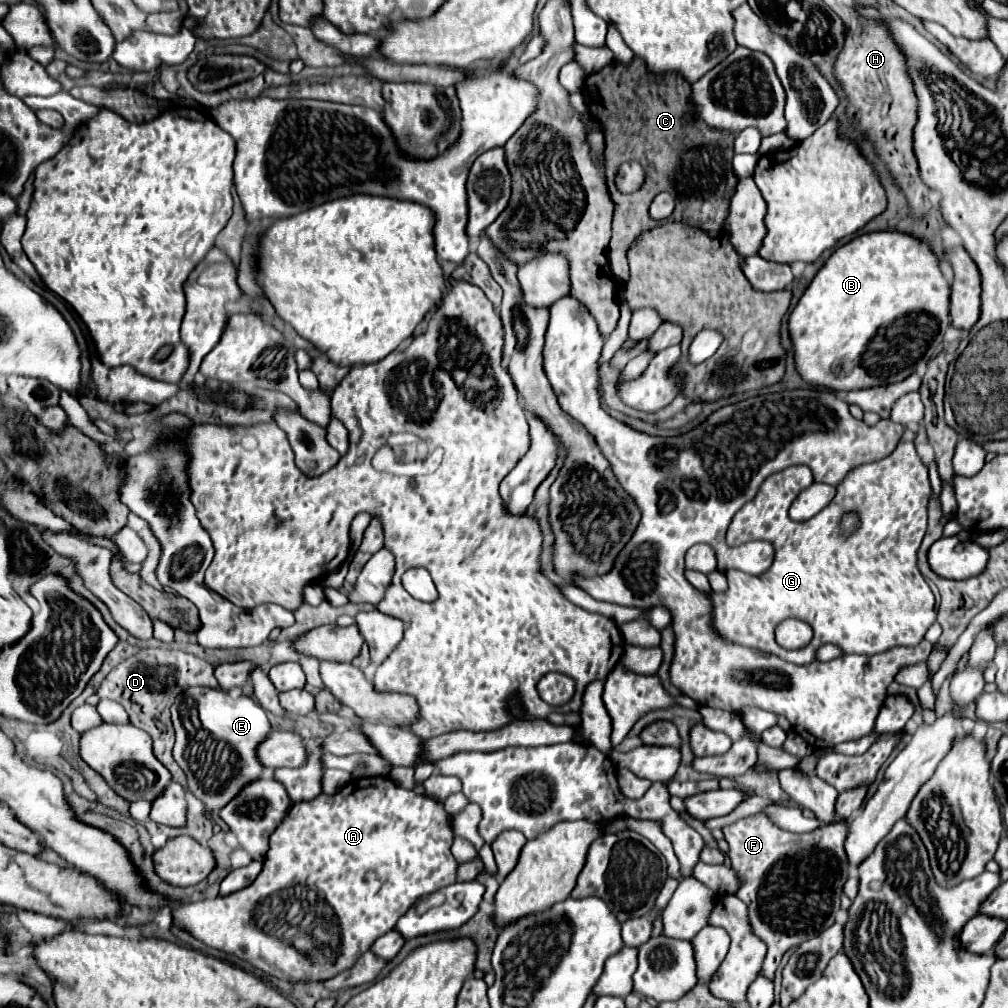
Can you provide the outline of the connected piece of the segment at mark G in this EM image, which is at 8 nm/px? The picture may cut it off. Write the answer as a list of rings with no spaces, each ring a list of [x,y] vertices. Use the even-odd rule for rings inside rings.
[[[902,442],[890,456],[858,466],[836,488],[834,500],[824,510],[820,510],[820,514],[806,522],[794,522],[788,516],[788,508],[792,500],[810,484],[812,472],[808,466],[792,466],[788,470],[776,472],[766,478],[756,498],[742,506],[740,512],[736,512],[726,534],[728,546],[740,546],[750,540],[768,540],[774,544],[776,562],[760,576],[750,576],[740,570],[726,572],[728,590],[710,596],[712,628],[716,628],[716,634],[728,642],[780,656],[792,664],[812,662],[816,648],[822,644],[834,644],[842,648],[844,654],[864,656],[880,654],[894,646],[916,646],[924,638],[926,630],[936,622],[936,610],[934,594],[916,566],[916,550],[926,532],[926,504],[932,488],[928,480],[928,468],[916,454],[914,442]],[[846,510],[856,510],[862,520],[858,532],[854,532],[850,538],[840,534],[840,516]],[[786,618],[798,618],[810,624],[814,636],[806,646],[798,650],[786,650],[778,646],[774,630]]]

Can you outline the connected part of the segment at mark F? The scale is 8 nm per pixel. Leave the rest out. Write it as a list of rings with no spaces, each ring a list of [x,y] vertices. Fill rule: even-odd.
[[[754,814],[734,822],[724,828],[724,836],[730,844],[730,862],[732,868],[742,878],[742,888],[738,890],[738,898],[748,906],[748,922],[752,926],[752,934],[756,934],[768,946],[768,954],[762,964],[762,974],[768,980],[774,980],[774,972],[786,950],[802,944],[808,938],[814,938],[822,930],[834,924],[836,914],[840,910],[840,894],[842,886],[848,878],[848,858],[844,852],[844,838],[848,822],[840,820],[834,824],[822,824],[814,832],[808,834],[792,834],[776,828],[766,814]]]

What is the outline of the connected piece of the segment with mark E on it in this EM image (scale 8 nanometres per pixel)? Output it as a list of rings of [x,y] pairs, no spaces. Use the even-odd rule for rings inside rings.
[[[194,686],[186,688],[176,702],[172,704],[172,724],[176,730],[176,744],[174,744],[174,758],[178,766],[184,770],[188,776],[188,792],[194,794],[202,804],[206,812],[220,812],[248,782],[254,782],[262,776],[264,766],[260,766],[260,760],[256,758],[256,746],[264,742],[270,734],[270,722],[266,716],[266,710],[258,704],[252,696],[238,693],[238,689],[220,690],[220,688],[204,688],[204,686]]]

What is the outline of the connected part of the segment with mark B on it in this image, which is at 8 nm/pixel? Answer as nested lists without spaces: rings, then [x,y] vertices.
[[[872,232],[872,234],[862,234],[858,238],[854,238],[852,242],[840,246],[828,260],[826,264],[816,272],[814,280],[810,282],[810,286],[806,288],[806,292],[802,294],[800,302],[796,304],[796,308],[792,310],[790,318],[788,318],[788,334],[792,340],[792,348],[794,348],[794,366],[796,372],[802,376],[804,382],[812,384],[812,386],[820,386],[832,392],[850,392],[850,390],[862,390],[862,388],[872,388],[872,386],[882,386],[882,384],[892,384],[892,382],[900,382],[904,378],[908,378],[914,372],[920,372],[926,362],[938,352],[946,326],[948,326],[948,298],[950,298],[950,284],[944,280],[940,268],[938,268],[938,260],[932,254],[932,250],[902,232]]]

